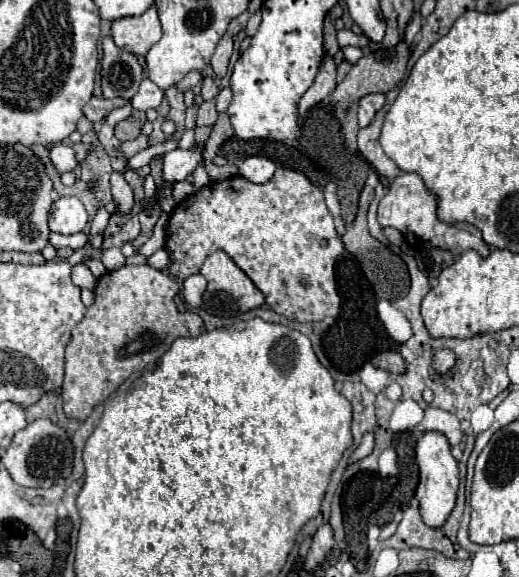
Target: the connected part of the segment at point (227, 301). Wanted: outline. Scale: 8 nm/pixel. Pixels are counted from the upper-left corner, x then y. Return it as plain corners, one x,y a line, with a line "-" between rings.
215,251
205,259
205,263
201,267
201,275
207,279
207,291
203,293
203,309
211,315
235,317
239,313
251,311
251,309
261,307
265,303
263,293
253,285
253,281
223,251

